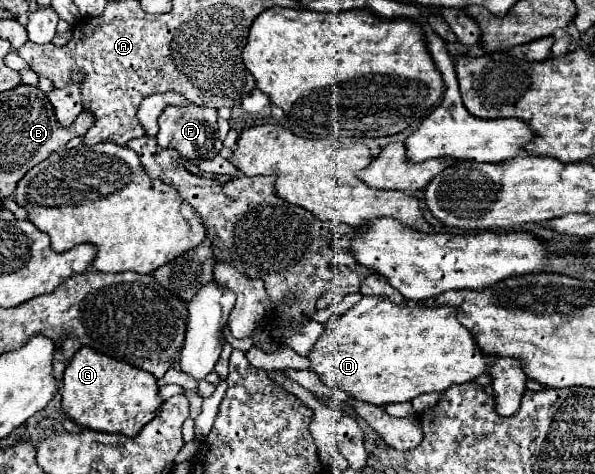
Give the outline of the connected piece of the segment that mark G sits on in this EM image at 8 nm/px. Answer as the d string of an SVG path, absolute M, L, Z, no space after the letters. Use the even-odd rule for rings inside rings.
M88 347L76 351L68 361L62 385L62 413L76 425L94 431L124 433L132 437L156 417L162 405L158 395L158 379L154 375Z

